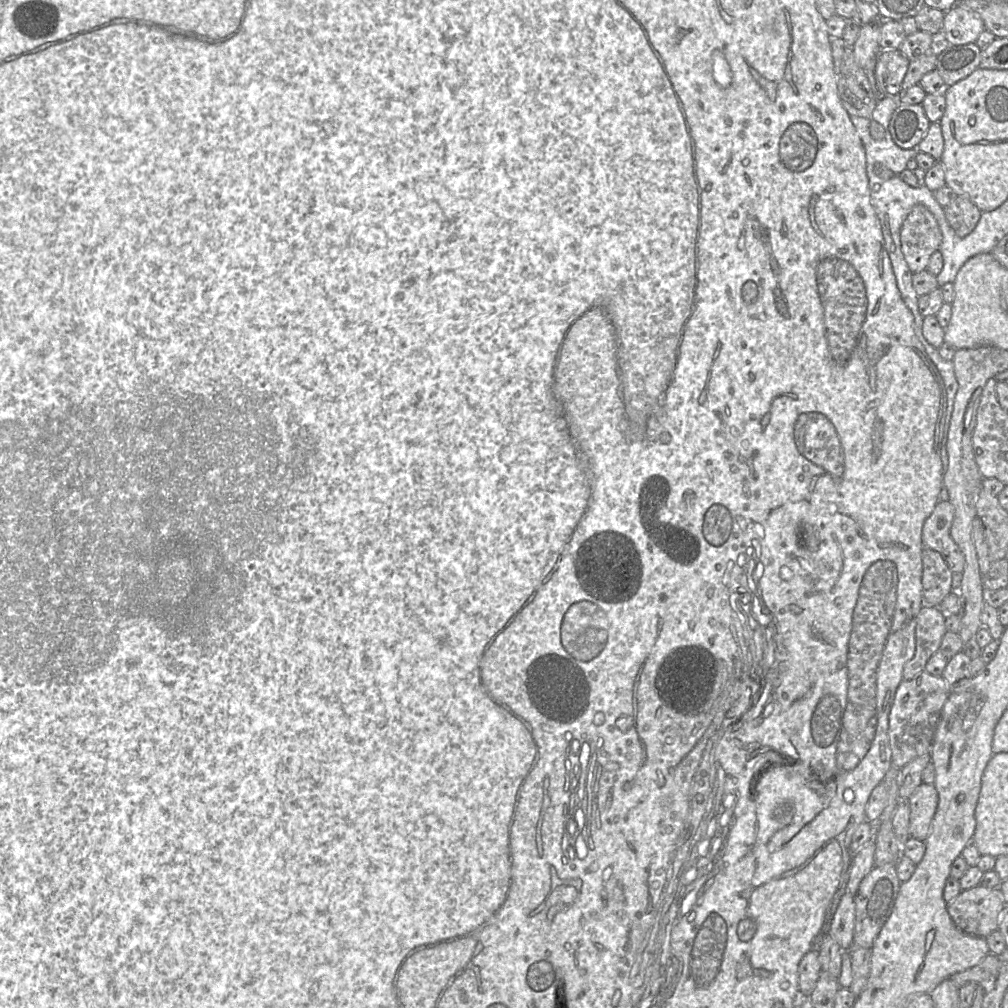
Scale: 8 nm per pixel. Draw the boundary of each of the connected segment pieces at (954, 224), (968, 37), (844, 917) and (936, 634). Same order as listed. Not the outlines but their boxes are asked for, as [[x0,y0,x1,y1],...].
[[943,196,982,237],[941,4,984,46],[829,892,855,950],[904,604,947,680]]

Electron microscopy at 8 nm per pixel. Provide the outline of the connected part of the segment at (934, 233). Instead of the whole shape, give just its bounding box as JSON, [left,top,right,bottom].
[900,204,942,273]

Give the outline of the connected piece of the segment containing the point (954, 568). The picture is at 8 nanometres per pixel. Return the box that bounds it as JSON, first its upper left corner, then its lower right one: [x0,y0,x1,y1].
[922,501,965,573]

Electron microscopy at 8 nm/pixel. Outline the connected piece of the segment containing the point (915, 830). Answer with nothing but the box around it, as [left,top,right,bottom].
[907,782,938,841]

